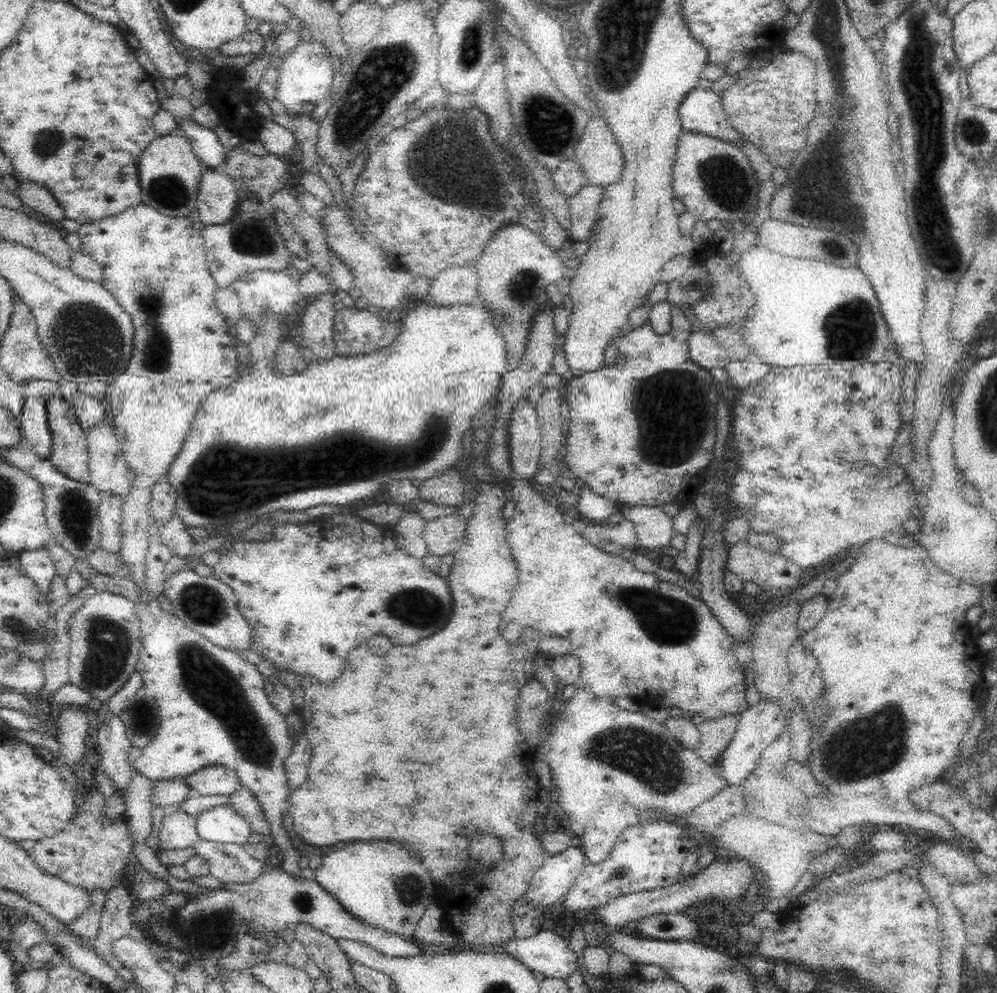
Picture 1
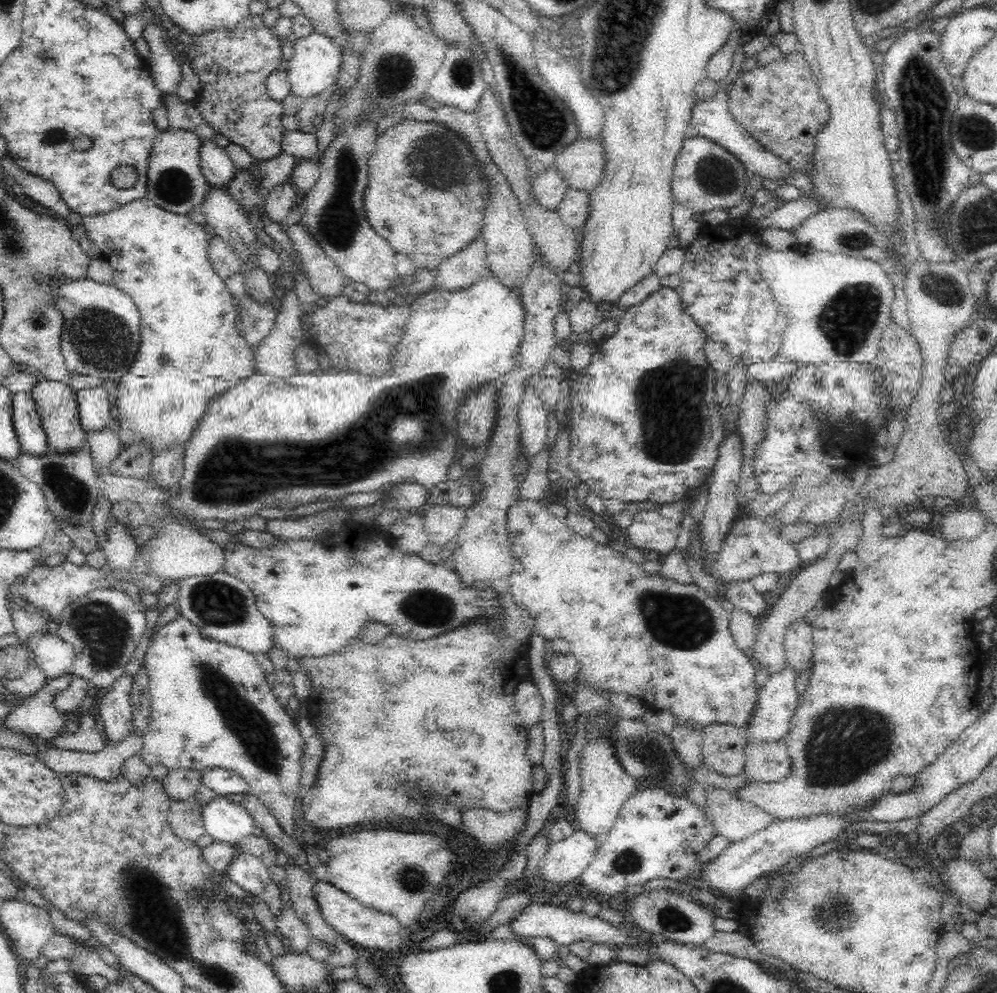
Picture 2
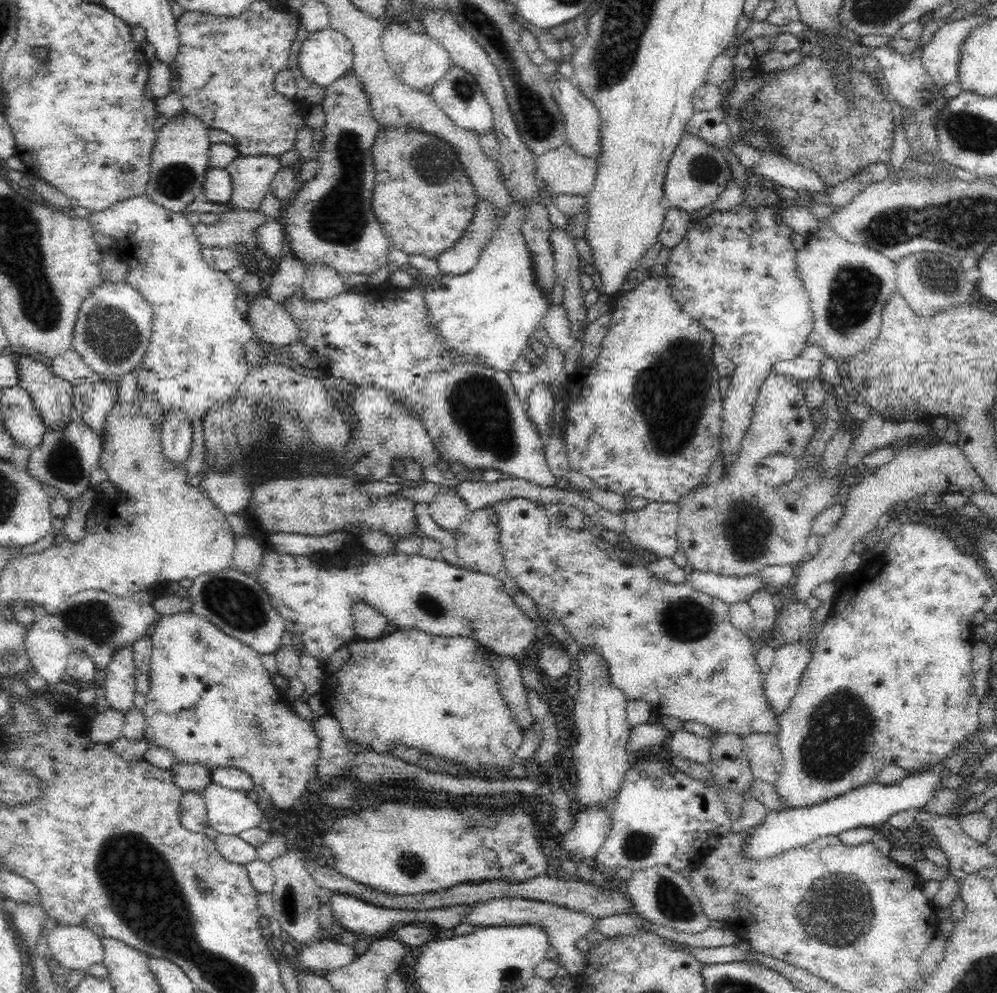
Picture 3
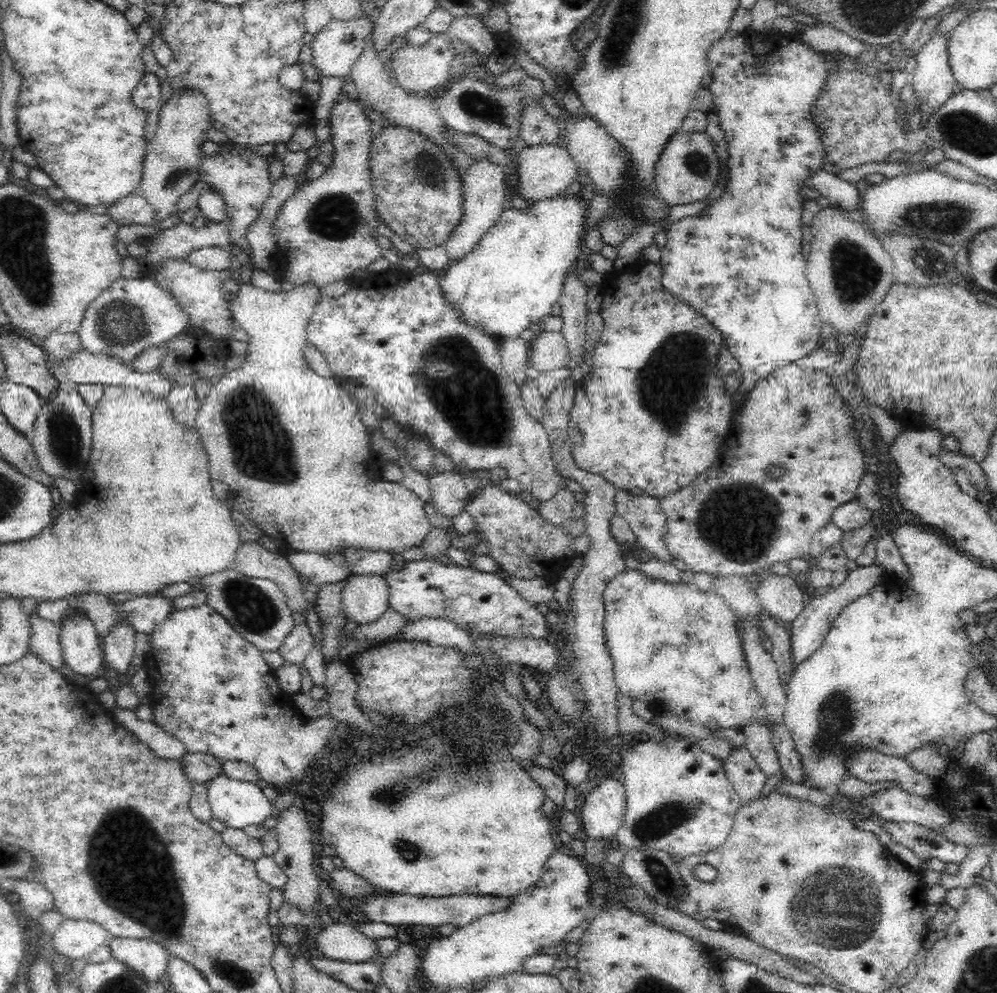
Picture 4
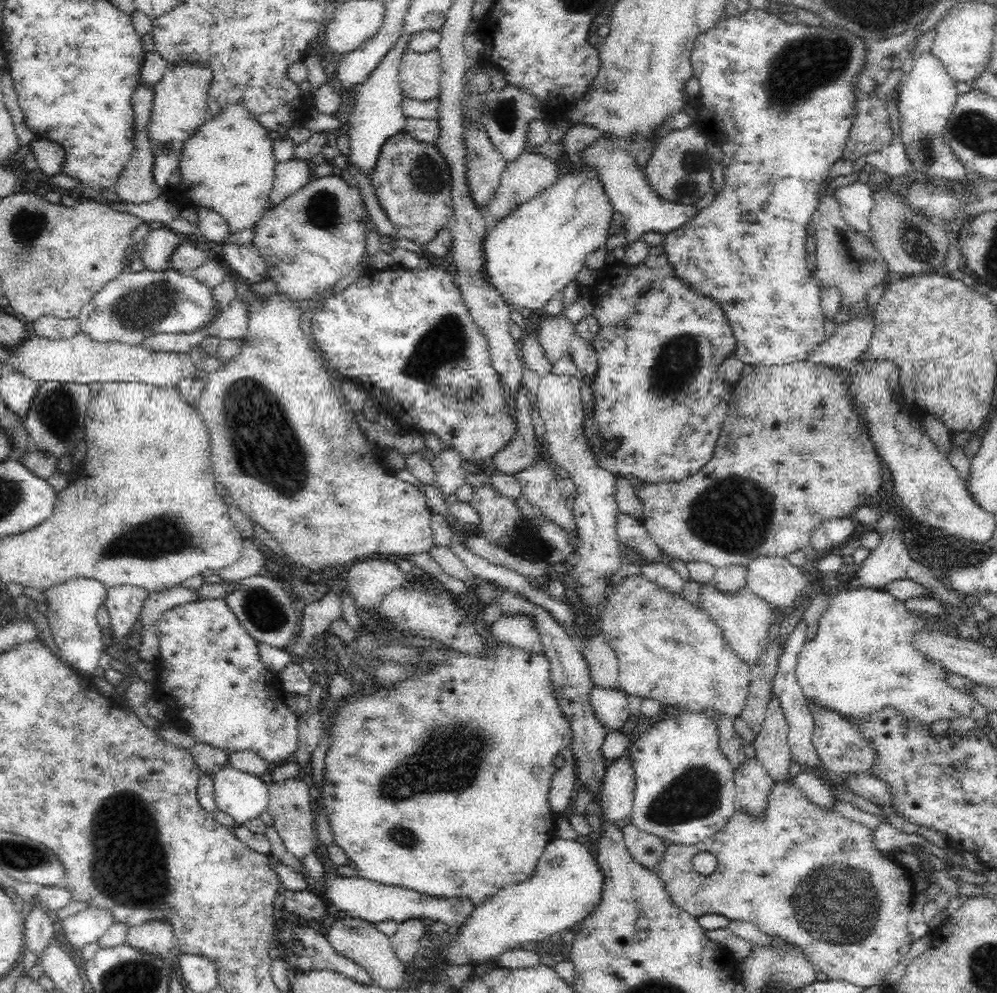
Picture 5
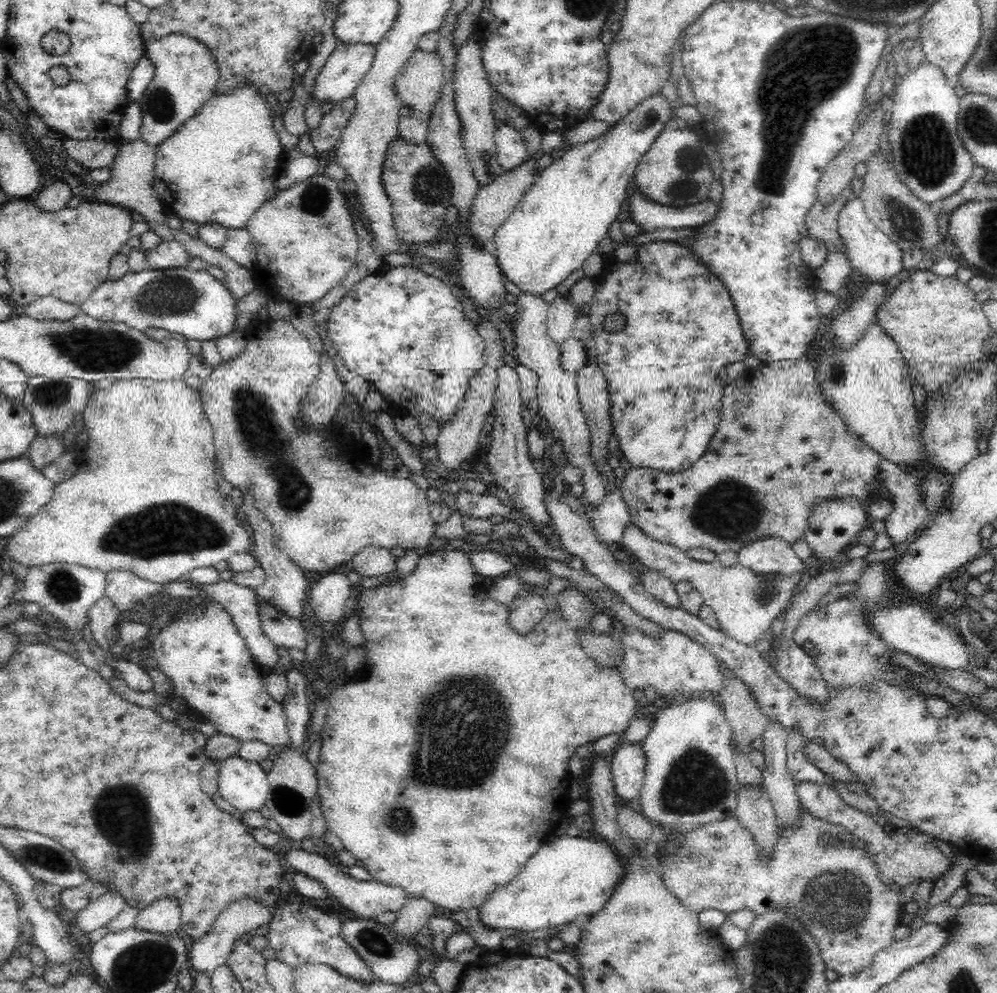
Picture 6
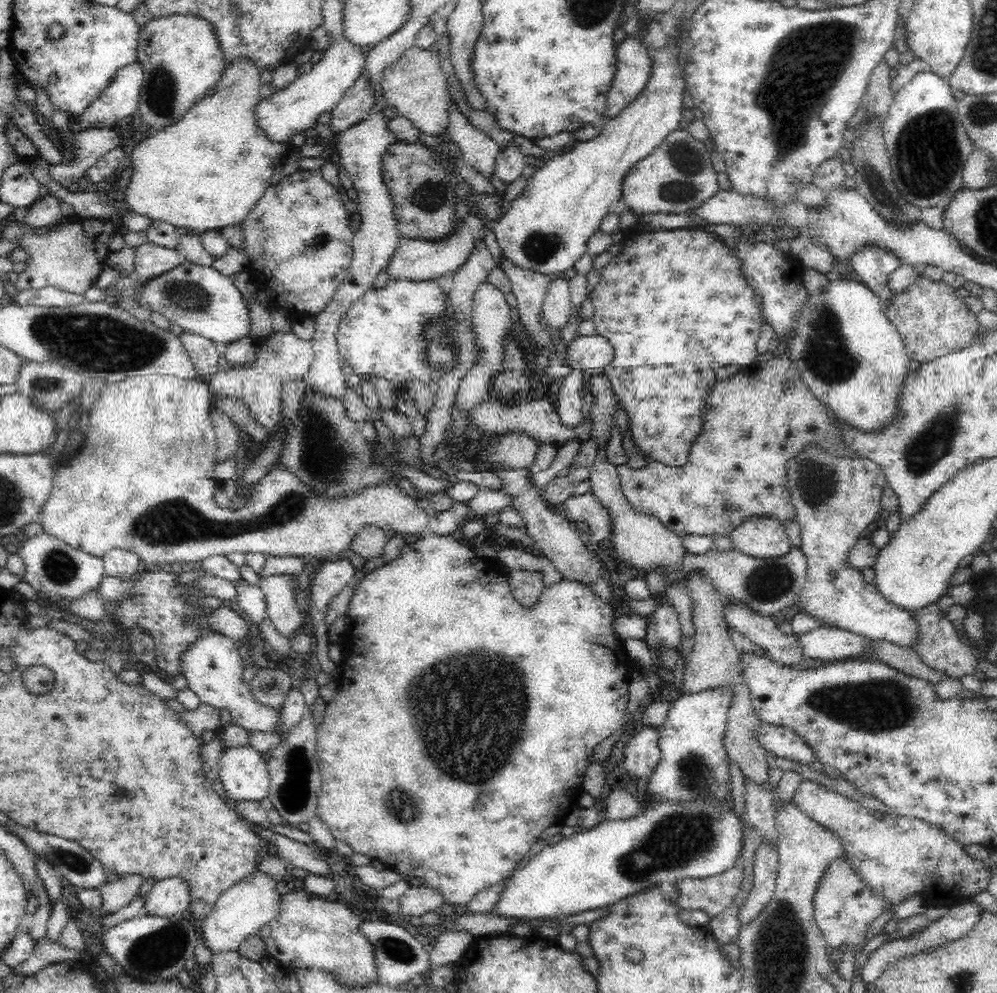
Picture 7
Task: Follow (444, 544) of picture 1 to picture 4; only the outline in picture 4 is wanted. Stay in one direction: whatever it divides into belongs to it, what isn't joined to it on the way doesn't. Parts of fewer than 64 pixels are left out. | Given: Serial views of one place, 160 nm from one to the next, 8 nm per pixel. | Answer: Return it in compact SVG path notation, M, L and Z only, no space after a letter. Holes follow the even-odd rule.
M459 471L443 472L428 479L432 497L430 504L436 512L450 520L457 517L472 500Z

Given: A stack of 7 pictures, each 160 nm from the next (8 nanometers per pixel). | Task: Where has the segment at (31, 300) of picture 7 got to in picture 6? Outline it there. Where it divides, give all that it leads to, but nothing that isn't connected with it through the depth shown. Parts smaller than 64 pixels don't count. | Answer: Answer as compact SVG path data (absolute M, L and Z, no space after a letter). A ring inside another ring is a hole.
M52 296L36 299L25 306L25 314L36 321L68 322L80 313L79 306L64 303Z

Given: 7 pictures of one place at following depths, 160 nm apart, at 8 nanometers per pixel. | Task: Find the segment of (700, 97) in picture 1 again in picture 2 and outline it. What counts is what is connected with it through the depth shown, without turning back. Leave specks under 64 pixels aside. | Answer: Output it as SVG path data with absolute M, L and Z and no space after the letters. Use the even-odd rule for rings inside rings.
M736 69L731 70L724 80L718 82L718 90L716 90L716 94L712 98L695 100L694 104L692 104L692 110L690 110L689 132L695 136L710 139L725 148L725 150L734 153L734 156L741 160L741 164L750 175L758 174L758 176L763 176L768 180L786 178L786 176L790 176L792 171L790 167L786 166L780 157L766 150L755 138L752 138L752 135L734 120L729 111L727 92L738 75Z

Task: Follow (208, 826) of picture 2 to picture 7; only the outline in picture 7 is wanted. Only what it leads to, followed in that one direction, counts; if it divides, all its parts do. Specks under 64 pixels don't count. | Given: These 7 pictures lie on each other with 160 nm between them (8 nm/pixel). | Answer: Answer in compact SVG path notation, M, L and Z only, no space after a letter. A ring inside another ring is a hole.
M250 745L225 750L219 779L226 794L236 802L260 802L267 797L270 777L267 763Z

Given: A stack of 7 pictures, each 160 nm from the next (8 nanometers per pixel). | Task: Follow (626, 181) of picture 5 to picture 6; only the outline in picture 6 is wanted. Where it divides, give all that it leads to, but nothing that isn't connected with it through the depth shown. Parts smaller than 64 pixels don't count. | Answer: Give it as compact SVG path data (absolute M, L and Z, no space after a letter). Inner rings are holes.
M635 189L628 196L630 223L638 230L653 231L659 228L695 229L715 218L719 205L706 199L704 202L688 207L668 207L648 200Z

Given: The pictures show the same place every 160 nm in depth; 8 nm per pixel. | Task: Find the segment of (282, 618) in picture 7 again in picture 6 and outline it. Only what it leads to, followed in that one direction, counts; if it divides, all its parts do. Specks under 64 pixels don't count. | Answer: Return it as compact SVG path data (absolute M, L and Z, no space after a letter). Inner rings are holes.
M243 495L244 505L243 512L248 514L248 524L253 530L252 540L252 554L257 560L257 566L262 567L266 575L265 581L256 588L255 594L257 598L261 598L264 602L269 602L272 606L277 606L286 614L299 618L302 612L302 605L304 600L304 588L306 588L306 579L302 575L302 569L295 565L279 548L276 542L276 535L270 521L264 517L261 510L254 507L250 495Z

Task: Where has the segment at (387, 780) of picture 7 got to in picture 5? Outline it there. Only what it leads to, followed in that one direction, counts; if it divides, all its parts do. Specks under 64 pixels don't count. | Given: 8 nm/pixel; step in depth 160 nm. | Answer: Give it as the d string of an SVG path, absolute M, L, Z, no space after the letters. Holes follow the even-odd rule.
M413 583L411 585L404 585L396 590L393 590L392 592L389 592L389 595L385 599L382 599L379 608L380 612L378 612L378 618L376 618L376 622L378 622L378 624L380 624L382 620L389 620L389 628L397 628L397 630L403 630L403 632L407 632L407 634L415 634L415 636L438 640L438 642L440 642L440 644L444 644L446 648L444 648L444 650L433 649L423 652L423 658L420 658L420 660L423 659L426 660L426 662L436 662L436 664L438 664L432 668L430 673L406 678L405 680L396 683L396 686L388 684L390 686L388 690L384 688L384 690L380 690L380 692L374 692L372 696L362 696L362 698L358 698L358 700L354 700L354 702L346 702L346 704L338 710L338 714L336 714L336 722L334 722L334 726L332 726L332 730L329 732L331 745L325 759L326 773L324 775L323 783L320 784L321 797L323 797L325 804L325 814L330 821L330 829L332 830L332 837L334 838L333 841L336 845L340 846L346 854L350 865L355 869L355 876L378 882L386 886L404 887L432 897L452 898L458 896L462 898L469 898L477 907L485 902L488 902L490 897L493 897L505 886L520 884L521 882L524 882L532 877L538 859L542 856L546 845L554 839L556 823L555 820L552 819L552 811L550 811L550 807L548 807L549 786L552 774L554 774L554 771L557 770L557 768L553 766L553 760L571 744L572 732L568 722L566 722L566 720L562 717L562 714L559 712L558 702L556 701L550 684L550 667L547 657L545 655L526 654L526 651L522 651L522 649L514 649L514 647L508 647L508 645L500 645L498 647L496 646L496 643L494 643L494 639L490 640L490 646L492 646L492 654L494 654L494 656L492 656L492 659L488 658L488 656L484 656L484 644L482 643L484 640L476 631L476 627L470 623L470 620L466 619L467 609L463 607L459 601L457 601L452 593L442 588L441 584L437 583L434 584L434 586L430 583ZM593 688L590 703L594 707L594 715L607 729L613 731L620 729L629 717L627 695L621 690L608 690L606 688Z

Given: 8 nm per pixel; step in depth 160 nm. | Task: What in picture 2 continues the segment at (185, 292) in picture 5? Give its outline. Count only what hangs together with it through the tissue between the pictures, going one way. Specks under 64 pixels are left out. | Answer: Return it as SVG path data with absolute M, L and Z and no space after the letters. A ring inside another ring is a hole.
M80 278L72 279L49 279L44 283L37 281L37 284L51 284L52 299L54 299L54 309L60 311L62 315L62 328L60 328L61 356L70 374L91 376L102 380L118 381L128 371L132 363L137 358L137 351L140 345L140 313L130 299L128 294L122 294L113 285L106 285Z

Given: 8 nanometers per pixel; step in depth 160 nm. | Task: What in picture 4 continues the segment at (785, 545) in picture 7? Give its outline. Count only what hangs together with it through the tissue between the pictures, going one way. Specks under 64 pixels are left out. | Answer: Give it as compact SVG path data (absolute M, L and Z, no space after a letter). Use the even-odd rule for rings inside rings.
M766 575L760 582L755 595L763 610L781 624L791 624L804 610L807 598L798 586L798 578Z

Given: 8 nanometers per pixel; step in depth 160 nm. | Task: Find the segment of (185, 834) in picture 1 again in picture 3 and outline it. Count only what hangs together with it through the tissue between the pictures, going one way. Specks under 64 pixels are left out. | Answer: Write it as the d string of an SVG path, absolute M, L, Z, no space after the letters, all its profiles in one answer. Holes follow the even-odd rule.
M201 792L183 793L178 806L178 821L185 830L195 834L209 827L206 803Z

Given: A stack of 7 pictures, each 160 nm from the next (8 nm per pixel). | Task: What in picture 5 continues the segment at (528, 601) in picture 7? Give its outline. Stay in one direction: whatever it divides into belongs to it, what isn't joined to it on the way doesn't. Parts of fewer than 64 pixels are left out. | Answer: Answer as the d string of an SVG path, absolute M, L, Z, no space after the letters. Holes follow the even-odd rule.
M524 615L501 616L488 629L498 647L508 645L514 649L522 649L522 651L526 651L526 654L544 655L543 642L534 628L534 621L530 621L530 617Z

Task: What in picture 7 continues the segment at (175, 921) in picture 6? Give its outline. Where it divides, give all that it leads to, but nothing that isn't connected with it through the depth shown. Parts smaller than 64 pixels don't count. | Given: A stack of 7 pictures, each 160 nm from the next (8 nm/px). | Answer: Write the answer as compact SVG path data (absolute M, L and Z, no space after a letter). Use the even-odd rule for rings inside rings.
M178 877L155 882L144 898L142 910L146 915L168 919L181 916L189 908L190 902L188 885Z

